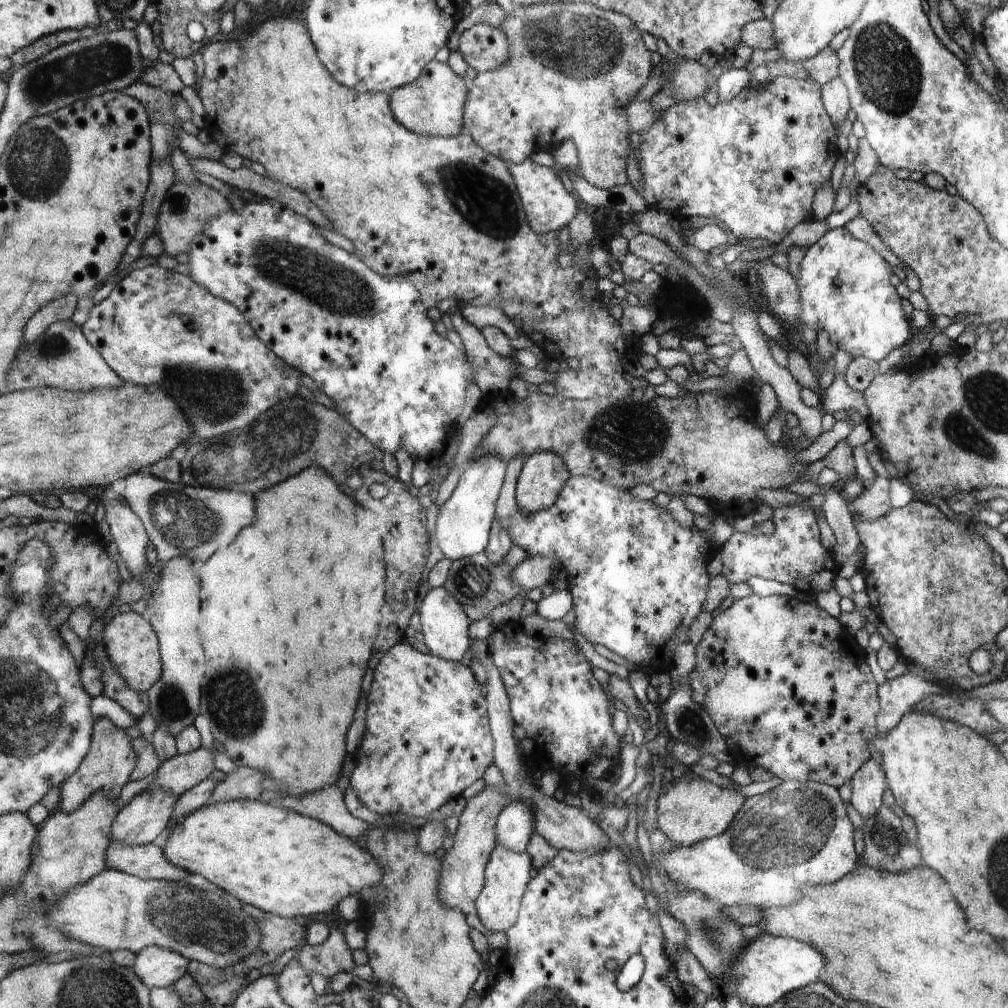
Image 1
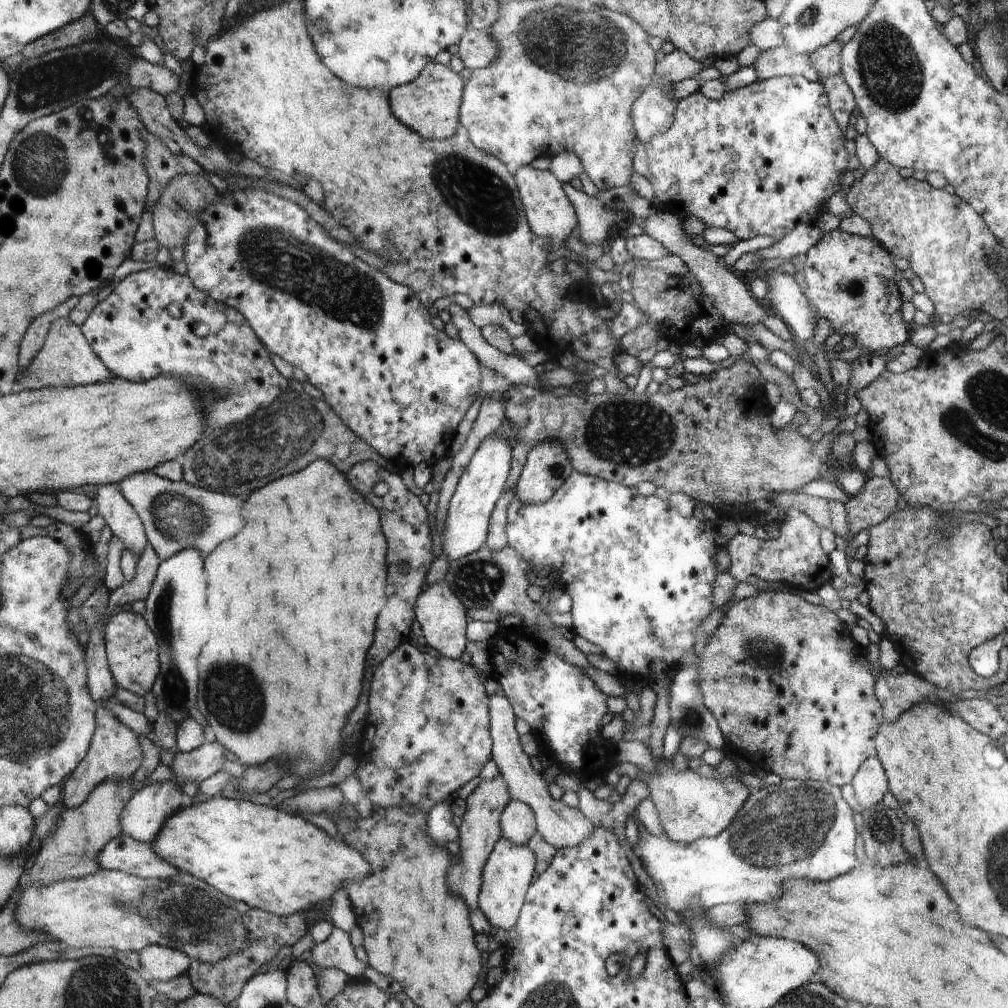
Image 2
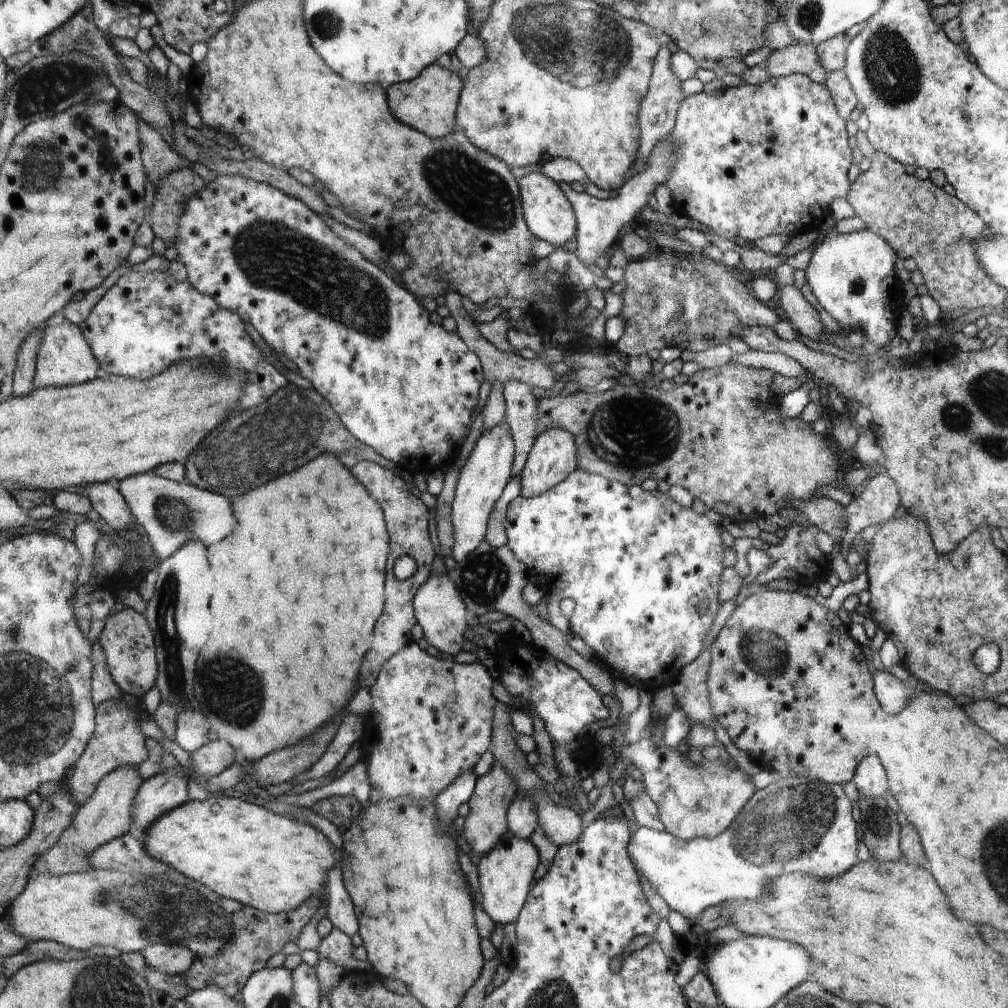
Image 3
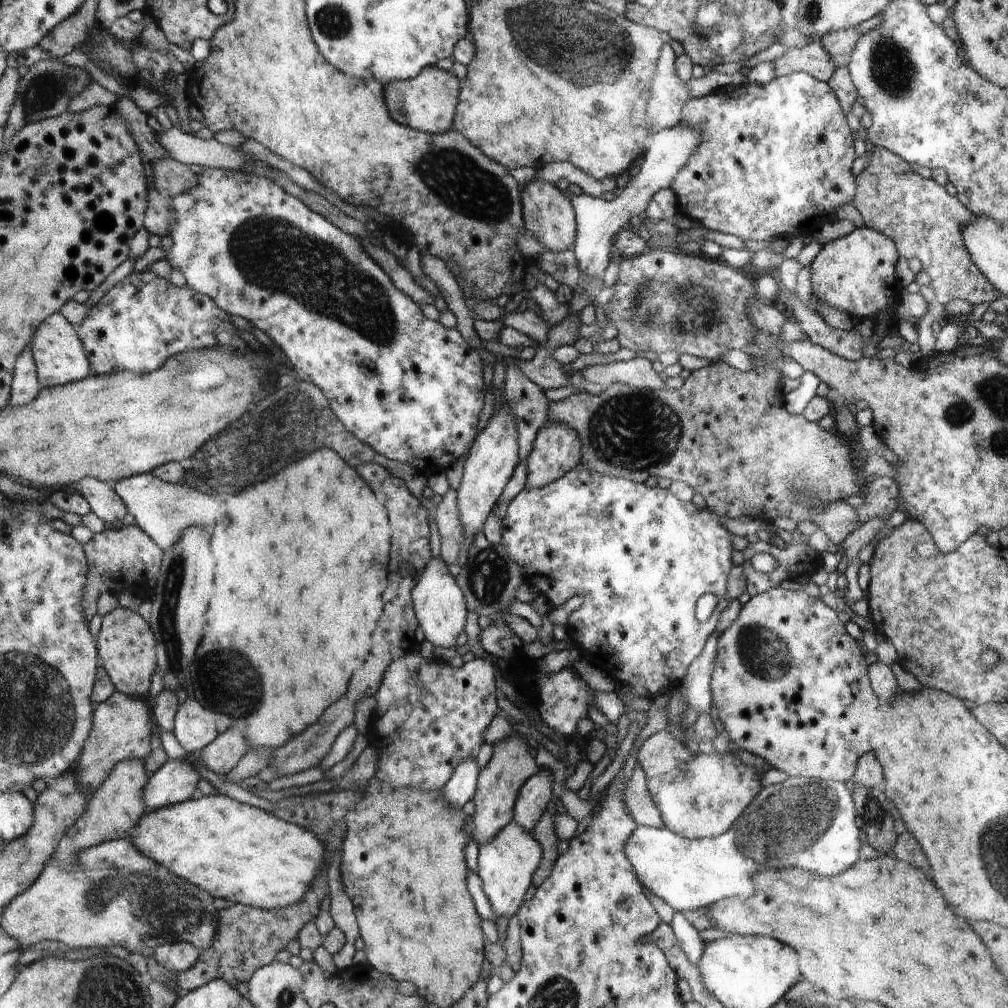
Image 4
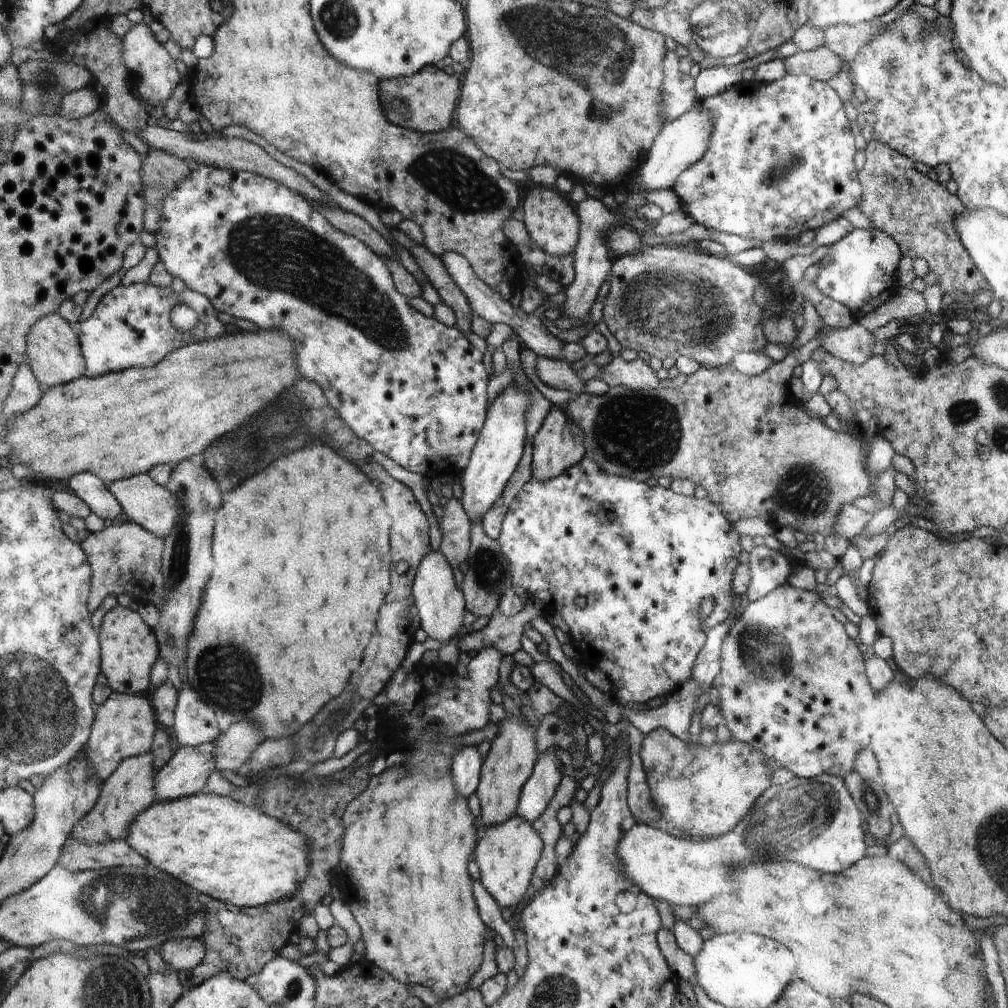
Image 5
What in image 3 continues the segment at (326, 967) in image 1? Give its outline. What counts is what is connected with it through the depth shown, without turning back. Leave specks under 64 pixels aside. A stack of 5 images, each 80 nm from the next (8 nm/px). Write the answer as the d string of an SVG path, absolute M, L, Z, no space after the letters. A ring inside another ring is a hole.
M333 927L324 938L321 938L320 945L316 951L320 957L329 958L332 962L342 966L344 973L354 969L370 969L368 962L360 962L352 957L353 950L351 938L340 929Z

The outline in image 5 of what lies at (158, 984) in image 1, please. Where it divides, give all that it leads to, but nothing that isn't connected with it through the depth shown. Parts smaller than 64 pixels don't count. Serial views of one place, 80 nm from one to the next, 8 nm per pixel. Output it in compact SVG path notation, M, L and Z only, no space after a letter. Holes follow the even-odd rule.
M176 939L162 946L166 962L179 971L194 970L207 957L207 946L202 939Z

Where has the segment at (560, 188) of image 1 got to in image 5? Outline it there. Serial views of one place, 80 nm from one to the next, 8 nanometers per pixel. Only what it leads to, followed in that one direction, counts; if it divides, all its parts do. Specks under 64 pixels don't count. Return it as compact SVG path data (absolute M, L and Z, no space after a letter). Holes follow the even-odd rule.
M535 187L524 200L524 224L527 234L544 252L550 256L572 255L579 242L578 218L570 204L556 194L556 188Z

